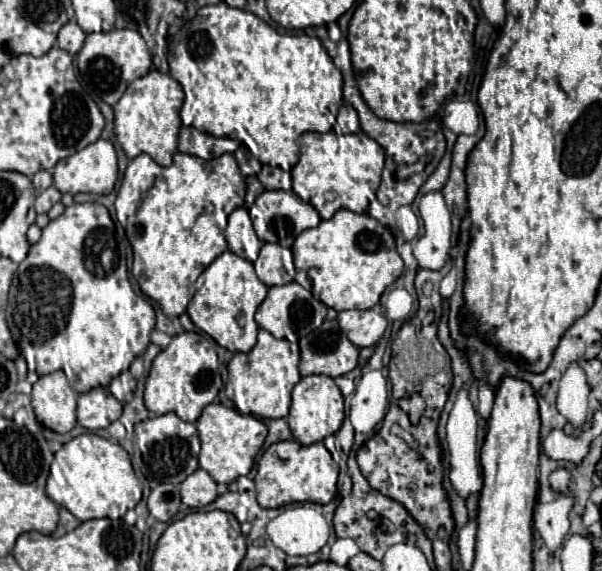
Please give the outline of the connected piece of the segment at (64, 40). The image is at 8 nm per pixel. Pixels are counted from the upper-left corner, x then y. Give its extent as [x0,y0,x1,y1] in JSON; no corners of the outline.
[56,20,86,54]

